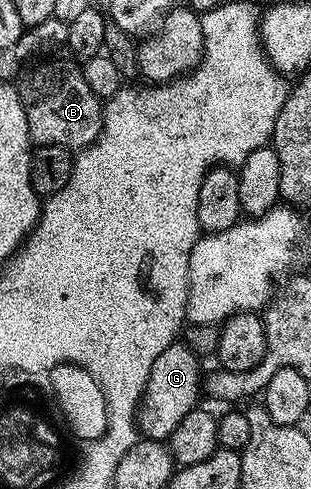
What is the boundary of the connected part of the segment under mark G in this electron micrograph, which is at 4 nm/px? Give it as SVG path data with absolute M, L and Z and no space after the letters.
M175 342L155 358L155 366L151 366L151 374L147 378L147 386L141 395L141 403L137 405L137 416L139 417L139 432L146 440L168 441L169 435L191 414L191 410L198 407L203 396L203 371L201 372L202 361L196 352L191 351L189 345L184 342Z

